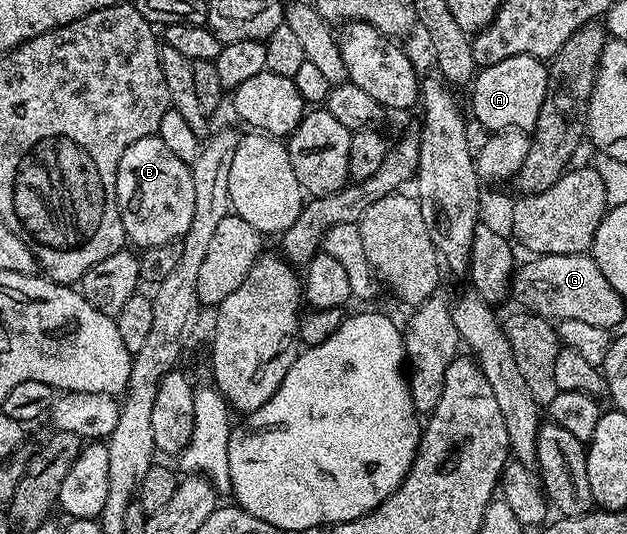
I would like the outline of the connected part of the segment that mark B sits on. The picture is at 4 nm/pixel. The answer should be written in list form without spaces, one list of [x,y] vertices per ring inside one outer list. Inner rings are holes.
[[[157,134],[132,142],[120,158],[116,174],[116,198],[126,239],[139,249],[172,242],[186,235],[192,226],[196,190],[192,190],[191,165],[180,162]]]

